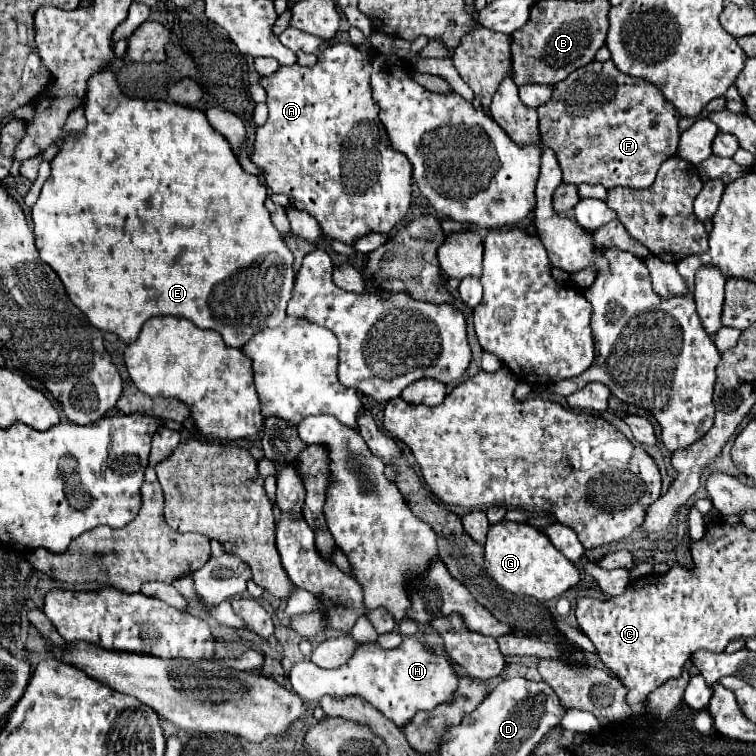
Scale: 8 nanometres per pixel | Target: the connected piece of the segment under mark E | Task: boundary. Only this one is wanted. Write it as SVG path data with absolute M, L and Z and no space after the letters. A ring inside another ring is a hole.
M107 69L90 77L86 95L88 125L82 133L66 139L58 155L50 161L50 177L44 181L40 197L32 207L34 237L40 259L58 273L70 301L90 319L90 323L100 331L116 333L124 343L134 343L144 321L148 321L150 317L174 315L190 319L200 329L212 329L220 333L228 347L242 347L242 343L250 341L250 335L256 335L258 331L268 327L278 327L278 323L282 323L282 319L286 317L286 305L292 299L294 259L284 243L284 237L272 225L268 209L264 207L266 185L240 167L226 139L210 127L206 115L200 109L168 101L130 99L118 89L115 76L111 69Z

